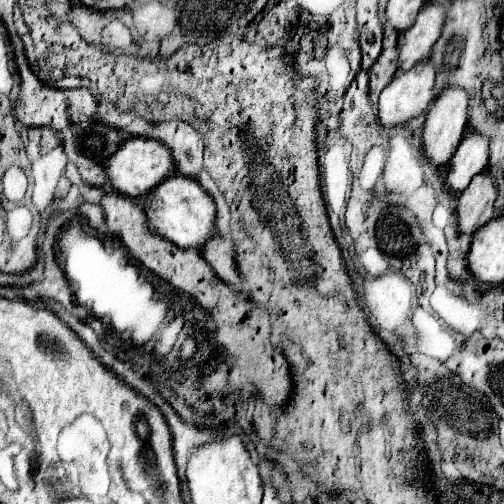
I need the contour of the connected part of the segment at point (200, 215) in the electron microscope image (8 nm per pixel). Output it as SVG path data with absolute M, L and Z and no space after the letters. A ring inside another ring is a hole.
M169 174L161 184L157 184L145 198L143 210L149 230L179 248L201 248L213 232L215 204L211 196L195 180L181 174Z

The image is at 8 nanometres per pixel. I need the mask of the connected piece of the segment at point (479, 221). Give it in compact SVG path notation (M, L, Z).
M481 172L471 180L463 194L459 194L457 218L461 234L475 234L493 218L493 202L497 198L491 176Z

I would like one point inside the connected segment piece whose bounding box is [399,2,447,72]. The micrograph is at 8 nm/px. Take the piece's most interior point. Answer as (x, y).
(415, 45)

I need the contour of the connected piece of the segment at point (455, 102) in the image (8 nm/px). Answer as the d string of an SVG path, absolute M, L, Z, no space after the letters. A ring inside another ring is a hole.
M445 88L431 104L423 124L423 154L433 166L445 166L467 128L467 92Z

